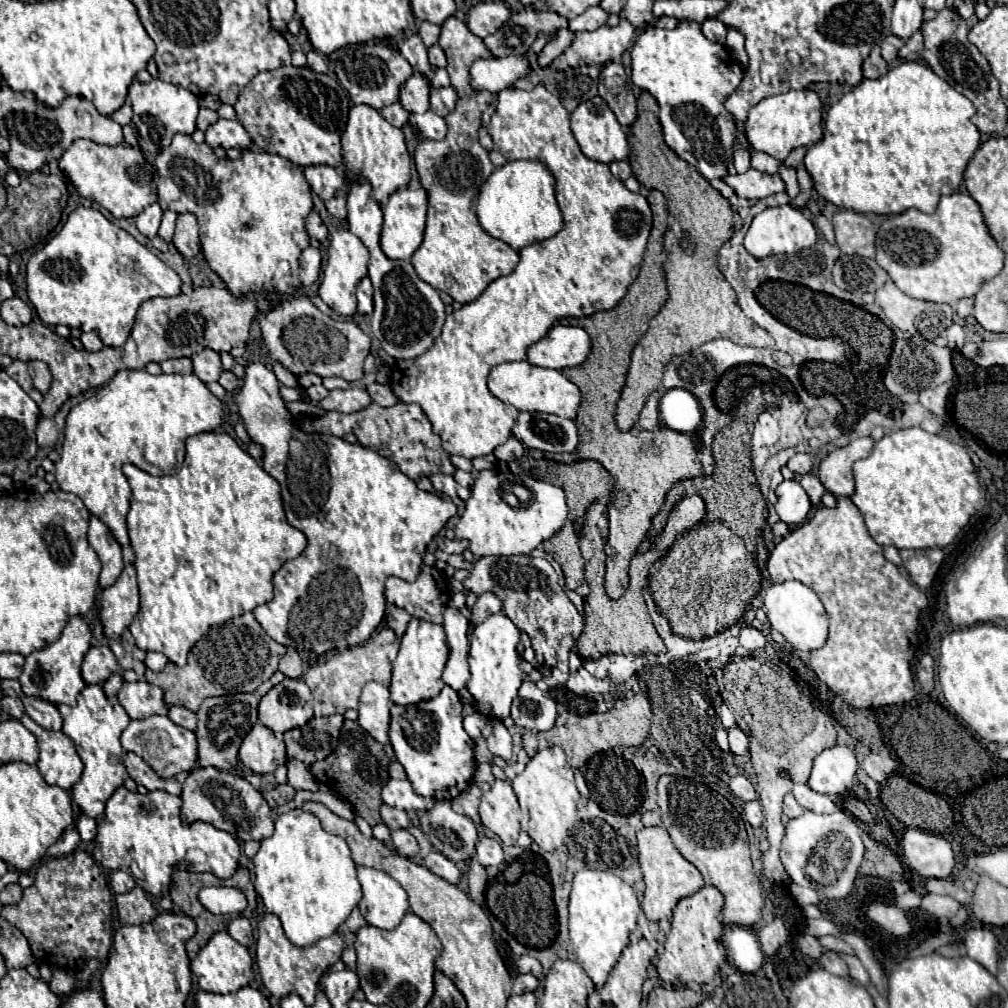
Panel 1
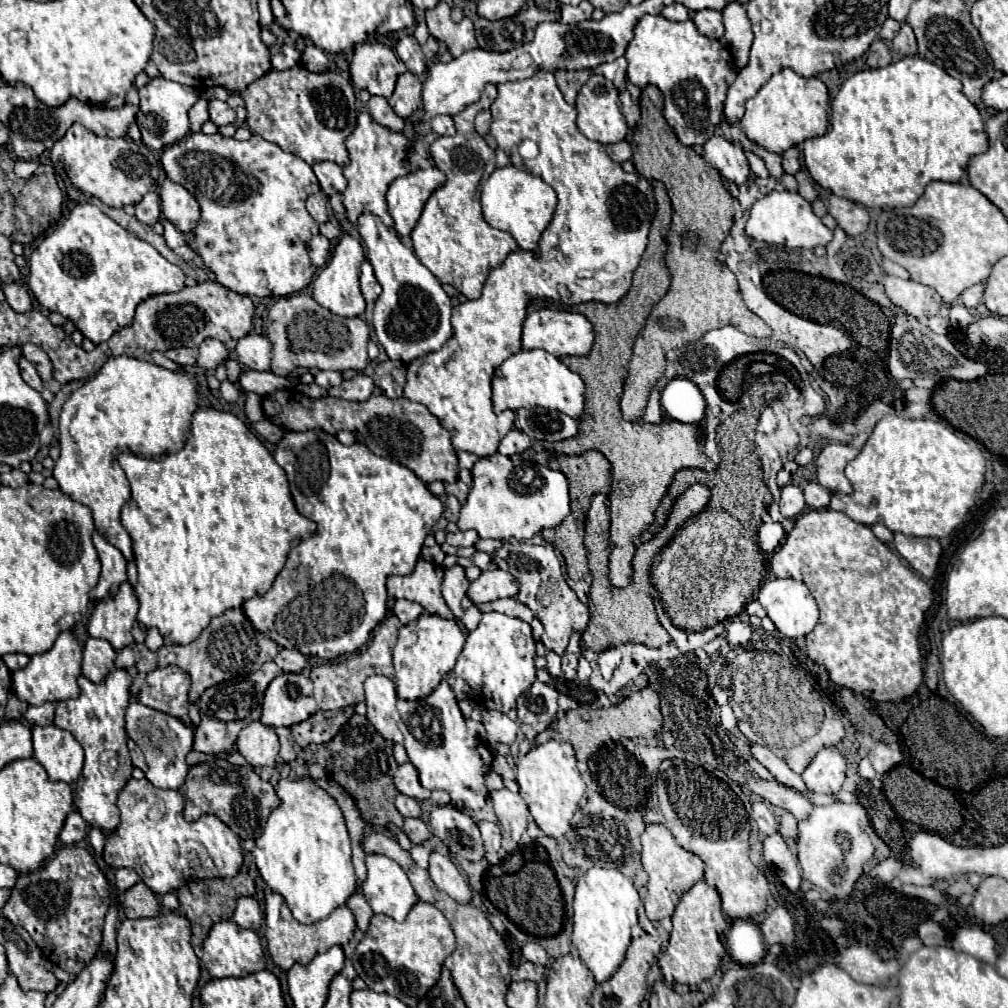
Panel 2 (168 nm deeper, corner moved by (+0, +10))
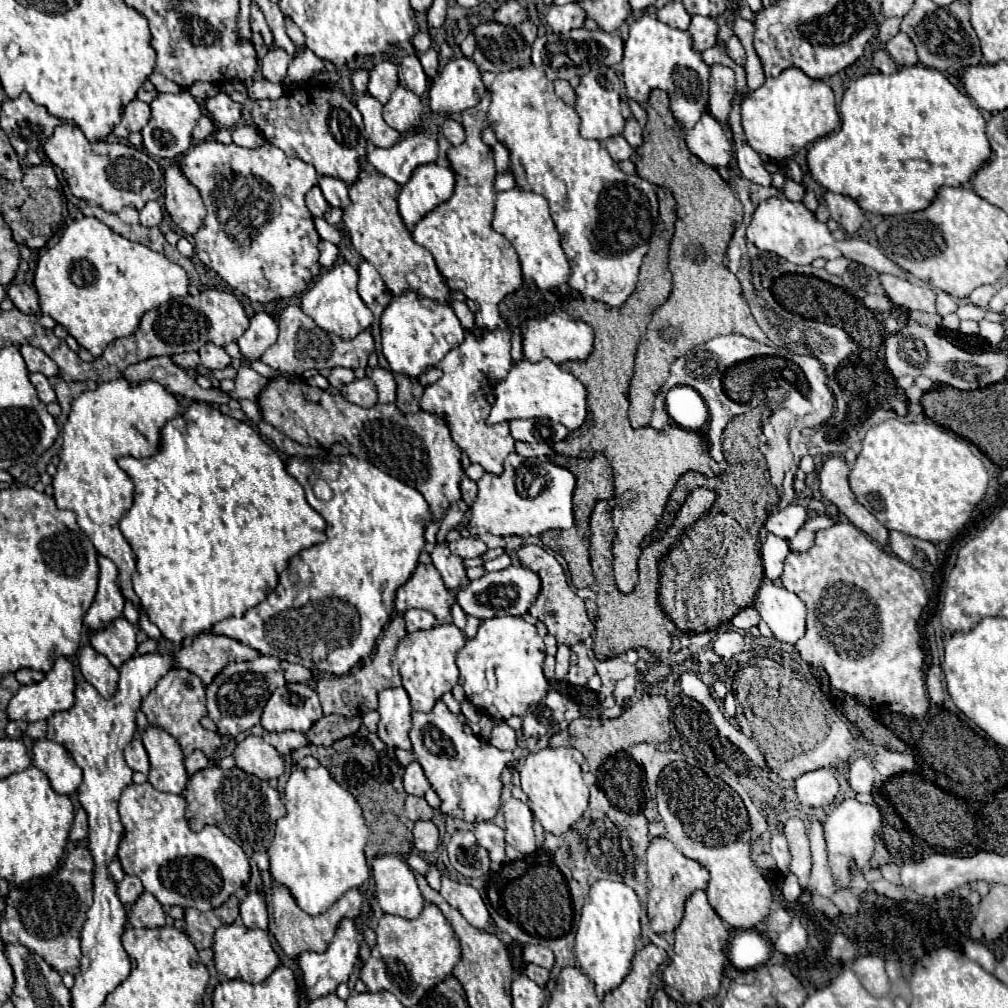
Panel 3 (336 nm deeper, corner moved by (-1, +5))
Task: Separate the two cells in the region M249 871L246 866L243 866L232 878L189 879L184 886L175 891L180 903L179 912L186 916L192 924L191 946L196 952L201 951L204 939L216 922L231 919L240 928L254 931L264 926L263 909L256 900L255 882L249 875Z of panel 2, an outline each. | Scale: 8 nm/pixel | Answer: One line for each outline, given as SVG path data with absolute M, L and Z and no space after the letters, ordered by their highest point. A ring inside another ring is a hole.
M243 866L238 874L232 878L212 877L189 879L184 886L175 891L180 903L179 912L186 916L192 924L191 946L195 948L196 952L199 953L201 951L204 939L206 939L206 936L208 936L208 933L216 922L232 918L239 898L257 896L255 882L249 875L249 871L246 866Z
M256 897L239 898L231 920L245 930L258 931L264 926L263 909Z

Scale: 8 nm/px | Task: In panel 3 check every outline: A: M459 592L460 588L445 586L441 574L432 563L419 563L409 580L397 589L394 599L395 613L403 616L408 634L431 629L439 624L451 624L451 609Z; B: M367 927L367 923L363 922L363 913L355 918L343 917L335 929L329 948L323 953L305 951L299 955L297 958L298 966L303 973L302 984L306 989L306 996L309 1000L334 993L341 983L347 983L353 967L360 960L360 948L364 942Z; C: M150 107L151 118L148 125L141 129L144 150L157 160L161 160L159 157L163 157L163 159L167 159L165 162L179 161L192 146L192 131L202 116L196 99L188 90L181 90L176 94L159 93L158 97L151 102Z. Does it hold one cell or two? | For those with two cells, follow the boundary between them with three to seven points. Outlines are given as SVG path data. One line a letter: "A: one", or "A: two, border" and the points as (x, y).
A: two, border (400, 614), (408, 608), (422, 608), (428, 610), (440, 623)
B: one
C: one

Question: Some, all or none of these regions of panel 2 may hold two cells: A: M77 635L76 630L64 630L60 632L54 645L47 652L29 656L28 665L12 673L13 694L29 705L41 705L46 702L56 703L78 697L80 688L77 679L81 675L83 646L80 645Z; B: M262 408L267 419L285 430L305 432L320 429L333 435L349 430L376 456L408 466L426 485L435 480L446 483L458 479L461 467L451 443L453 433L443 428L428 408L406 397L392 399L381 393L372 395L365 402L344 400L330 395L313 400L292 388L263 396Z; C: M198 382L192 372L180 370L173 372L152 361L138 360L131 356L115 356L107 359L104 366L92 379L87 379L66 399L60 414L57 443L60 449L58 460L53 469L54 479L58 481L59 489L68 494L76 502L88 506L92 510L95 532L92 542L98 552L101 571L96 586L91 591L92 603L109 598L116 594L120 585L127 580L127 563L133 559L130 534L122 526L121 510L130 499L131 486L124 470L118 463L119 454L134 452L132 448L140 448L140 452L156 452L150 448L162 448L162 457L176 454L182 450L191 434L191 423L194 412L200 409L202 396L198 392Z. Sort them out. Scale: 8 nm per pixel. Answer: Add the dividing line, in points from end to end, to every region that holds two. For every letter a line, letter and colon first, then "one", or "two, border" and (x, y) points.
A: one
B: one
C: two, border (95, 530), (97, 529), (128, 561)

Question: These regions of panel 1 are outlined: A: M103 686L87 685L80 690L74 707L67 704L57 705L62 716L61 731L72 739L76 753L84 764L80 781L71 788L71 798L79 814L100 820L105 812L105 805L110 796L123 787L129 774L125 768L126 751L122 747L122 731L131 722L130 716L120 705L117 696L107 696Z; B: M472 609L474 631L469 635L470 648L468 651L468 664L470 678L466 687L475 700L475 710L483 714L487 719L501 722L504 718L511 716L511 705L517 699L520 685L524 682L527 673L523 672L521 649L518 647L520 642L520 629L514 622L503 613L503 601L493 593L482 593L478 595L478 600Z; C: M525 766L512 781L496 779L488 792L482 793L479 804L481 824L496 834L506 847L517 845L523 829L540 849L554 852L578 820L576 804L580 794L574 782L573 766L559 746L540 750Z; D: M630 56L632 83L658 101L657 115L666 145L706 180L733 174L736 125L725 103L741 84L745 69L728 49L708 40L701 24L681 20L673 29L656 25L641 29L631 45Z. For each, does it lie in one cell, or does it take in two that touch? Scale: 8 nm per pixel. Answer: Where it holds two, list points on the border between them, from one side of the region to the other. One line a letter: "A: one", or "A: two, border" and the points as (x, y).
A: one
B: two, border (502, 612), (493, 613), (473, 625)
C: two, border (511, 781), (511, 787), (520, 809), (520, 826), (522, 828)
D: one

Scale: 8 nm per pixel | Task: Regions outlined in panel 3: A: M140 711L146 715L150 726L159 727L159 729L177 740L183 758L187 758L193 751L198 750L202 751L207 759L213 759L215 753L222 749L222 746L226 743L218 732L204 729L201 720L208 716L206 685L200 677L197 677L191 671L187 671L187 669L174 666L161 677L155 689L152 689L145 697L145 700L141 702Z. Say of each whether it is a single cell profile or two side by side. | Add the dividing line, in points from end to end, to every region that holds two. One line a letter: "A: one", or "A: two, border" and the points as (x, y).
A: one

